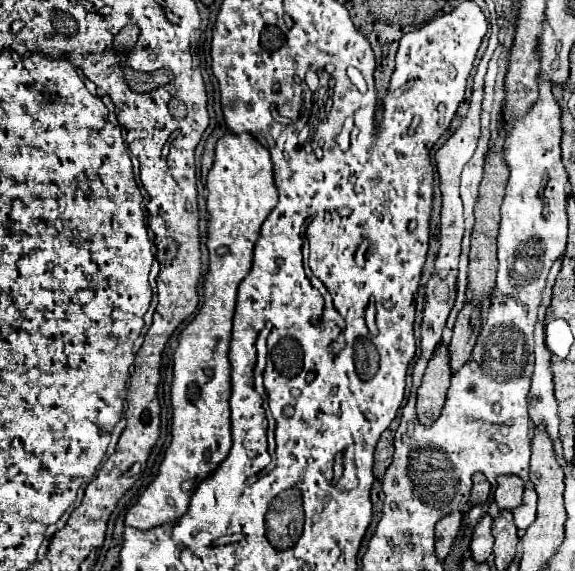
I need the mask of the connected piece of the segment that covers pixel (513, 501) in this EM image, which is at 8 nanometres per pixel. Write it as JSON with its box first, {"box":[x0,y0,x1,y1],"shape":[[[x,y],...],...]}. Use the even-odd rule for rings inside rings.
{"box":[495,476,523,510],"shape":[[[499,476],[497,478],[497,490],[495,490],[495,502],[501,510],[515,510],[521,506],[523,500],[523,480],[517,476]]]}

